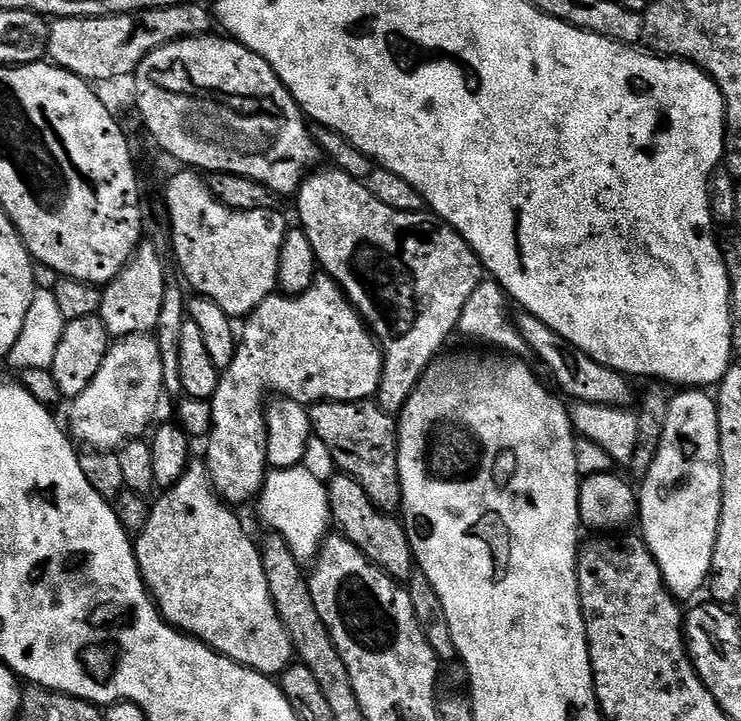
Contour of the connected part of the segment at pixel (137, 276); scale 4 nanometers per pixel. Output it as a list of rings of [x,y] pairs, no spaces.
[[[148,242],[141,243],[127,266],[103,289],[104,297],[98,315],[109,337],[155,333],[159,326],[159,314],[162,313],[164,290],[169,283],[169,277],[164,277],[164,260],[156,253],[155,246]]]

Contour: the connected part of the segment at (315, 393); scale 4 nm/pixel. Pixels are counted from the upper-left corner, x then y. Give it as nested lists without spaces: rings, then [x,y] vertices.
[[[327,274],[317,275],[315,282],[310,286],[310,290],[306,290],[297,296],[287,294],[273,294],[267,296],[261,304],[247,317],[248,324],[238,336],[236,346],[236,357],[230,362],[230,366],[223,369],[220,381],[218,382],[218,390],[214,390],[212,399],[212,430],[206,437],[208,443],[208,456],[206,455],[206,463],[208,465],[208,476],[212,479],[212,484],[216,487],[216,492],[221,500],[229,506],[237,506],[236,504],[244,504],[247,500],[255,501],[260,493],[264,490],[264,477],[270,471],[268,462],[268,417],[266,415],[266,399],[264,395],[267,392],[276,392],[277,397],[285,400],[293,400],[305,406],[314,404],[323,404],[325,400],[372,400],[377,390],[380,389],[380,379],[384,373],[384,353],[380,350],[380,345],[376,342],[376,337],[368,331],[368,325],[356,312],[356,307],[352,305],[346,297],[343,290],[336,285],[334,280]]]

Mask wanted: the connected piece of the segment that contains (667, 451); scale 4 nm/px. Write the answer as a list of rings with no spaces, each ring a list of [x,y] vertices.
[[[680,390],[680,392],[671,397],[668,401],[668,413],[666,414],[666,426],[662,430],[662,442],[658,446],[658,454],[654,458],[654,462],[650,466],[650,470],[642,478],[644,485],[638,488],[638,524],[644,527],[642,531],[642,539],[648,545],[648,549],[652,551],[652,557],[658,562],[658,566],[664,575],[664,582],[672,591],[672,595],[677,601],[685,602],[704,583],[708,580],[708,571],[714,568],[712,559],[714,558],[714,542],[718,538],[718,522],[720,521],[720,511],[722,510],[722,466],[720,465],[720,443],[718,442],[718,410],[716,409],[716,401],[711,395],[708,396],[704,390]]]

